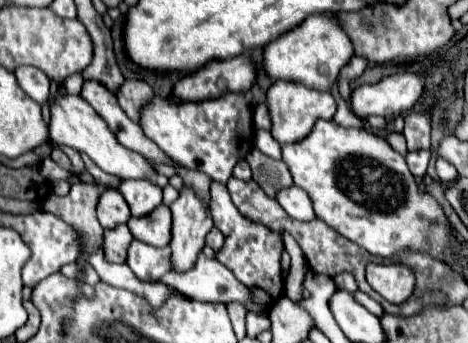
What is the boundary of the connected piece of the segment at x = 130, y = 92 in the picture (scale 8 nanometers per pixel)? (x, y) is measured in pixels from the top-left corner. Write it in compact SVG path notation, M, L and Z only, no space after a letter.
M126 80L122 84L122 88L118 88L116 92L118 100L120 100L120 106L122 110L138 122L138 112L140 112L140 106L146 104L146 100L150 100L154 96L152 88L144 82L144 80Z

